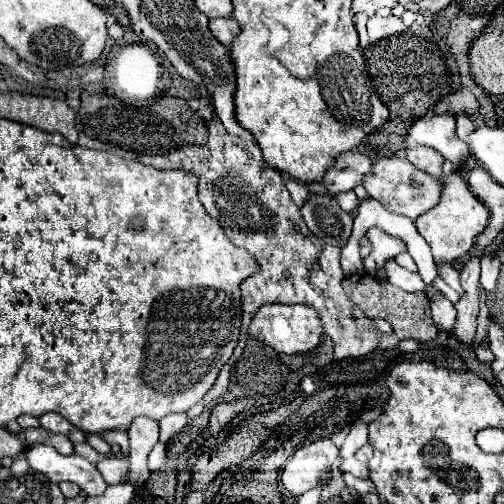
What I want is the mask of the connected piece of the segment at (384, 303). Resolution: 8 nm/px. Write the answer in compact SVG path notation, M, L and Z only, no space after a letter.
M366 272L348 275L342 282L346 294L350 300L360 302L362 310L370 316L370 318L380 318L386 320L394 326L394 334L400 339L414 339L418 342L430 342L436 338L438 328L432 322L430 316L430 300L424 292L412 294L412 292L404 292L400 288L394 288L394 284L390 282L380 282L378 278L366 274Z

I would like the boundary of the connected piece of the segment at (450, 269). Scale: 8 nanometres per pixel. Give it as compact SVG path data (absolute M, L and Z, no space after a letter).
M436 262L436 268L440 270L440 278L462 296L464 290L460 285L460 280L458 280L458 270L452 264L438 264L438 262Z

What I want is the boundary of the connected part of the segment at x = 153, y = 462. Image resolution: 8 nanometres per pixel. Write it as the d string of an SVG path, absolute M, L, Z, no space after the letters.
M158 442L154 446L154 450L150 452L150 456L148 456L148 468L150 470L160 470L162 464L164 464L164 460L166 460L166 444Z

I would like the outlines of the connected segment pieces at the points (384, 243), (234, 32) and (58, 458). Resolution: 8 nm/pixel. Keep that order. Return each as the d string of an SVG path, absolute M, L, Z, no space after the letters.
M370 230L366 236L374 244L374 250L366 258L362 258L366 270L378 270L388 258L396 258L400 252L406 252L406 246L402 242L382 234L380 230Z
M216 18L216 20L210 20L210 30L212 30L212 34L224 46L230 46L234 36L238 36L238 32L240 32L238 22L234 18Z
M32 444L24 456L30 462L30 468L46 474L50 482L74 482L88 496L100 496L108 486L96 470L96 464L78 454L64 456L46 444Z

